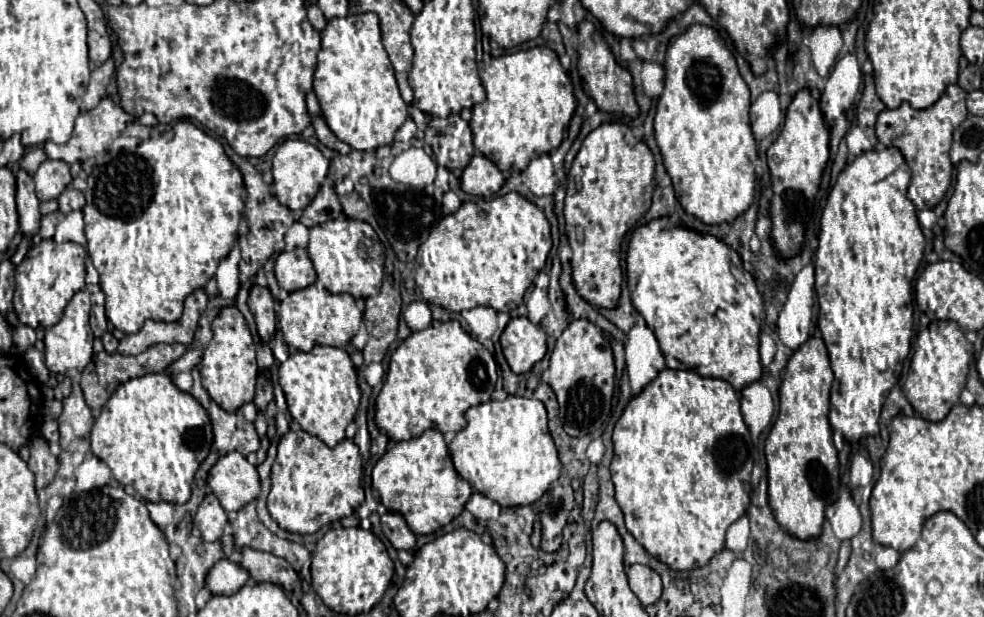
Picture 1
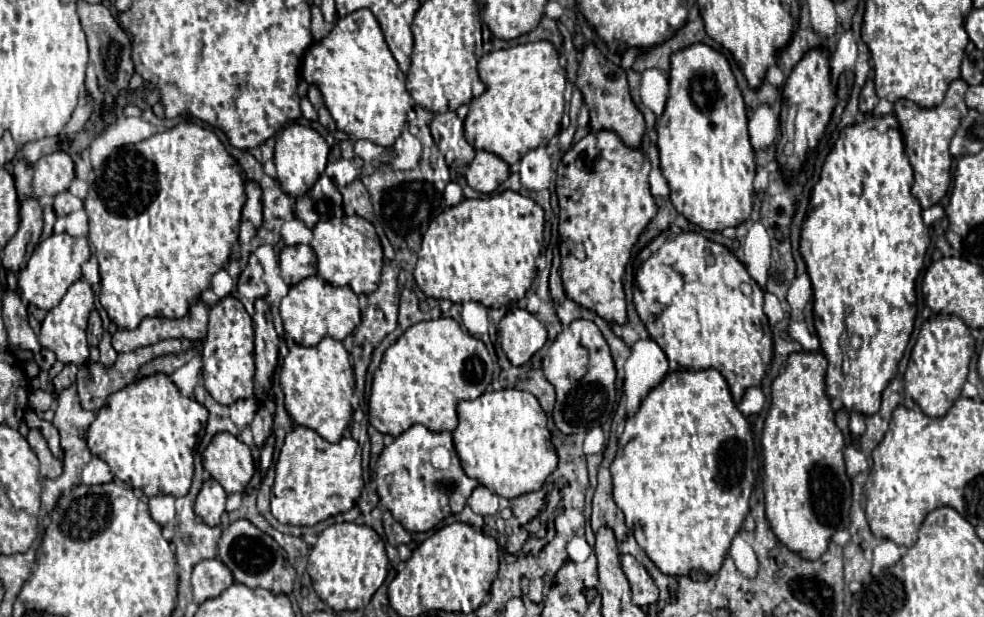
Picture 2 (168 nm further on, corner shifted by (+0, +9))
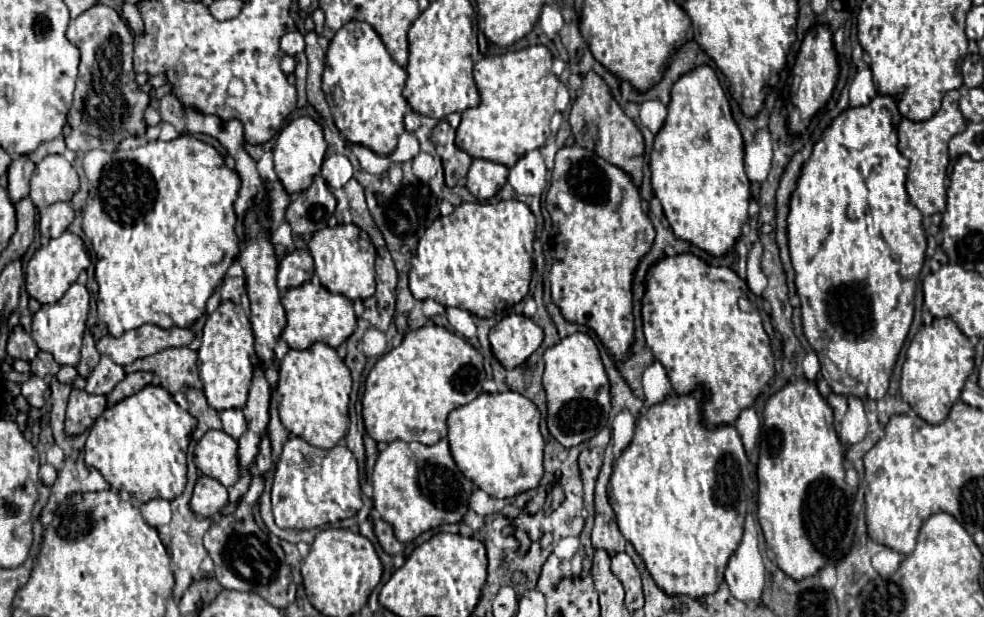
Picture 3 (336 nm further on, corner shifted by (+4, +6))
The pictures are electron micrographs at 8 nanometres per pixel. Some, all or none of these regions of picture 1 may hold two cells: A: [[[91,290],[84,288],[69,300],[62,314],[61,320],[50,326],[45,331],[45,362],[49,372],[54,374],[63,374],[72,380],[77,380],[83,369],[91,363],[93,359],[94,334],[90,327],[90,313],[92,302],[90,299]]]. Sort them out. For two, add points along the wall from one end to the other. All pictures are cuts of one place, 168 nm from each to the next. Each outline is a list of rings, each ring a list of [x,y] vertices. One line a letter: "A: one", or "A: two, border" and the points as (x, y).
A: one

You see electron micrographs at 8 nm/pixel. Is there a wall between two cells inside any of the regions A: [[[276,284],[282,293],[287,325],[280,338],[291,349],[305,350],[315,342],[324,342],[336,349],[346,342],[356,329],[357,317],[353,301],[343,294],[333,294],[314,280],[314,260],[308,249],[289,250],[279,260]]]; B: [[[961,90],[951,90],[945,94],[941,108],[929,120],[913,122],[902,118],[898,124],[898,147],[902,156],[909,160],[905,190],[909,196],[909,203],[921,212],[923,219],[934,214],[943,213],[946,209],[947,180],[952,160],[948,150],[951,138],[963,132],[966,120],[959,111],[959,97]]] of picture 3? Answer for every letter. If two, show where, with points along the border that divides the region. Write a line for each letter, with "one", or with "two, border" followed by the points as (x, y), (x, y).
A: two, border (313, 280), (289, 287), (282, 293)
B: one

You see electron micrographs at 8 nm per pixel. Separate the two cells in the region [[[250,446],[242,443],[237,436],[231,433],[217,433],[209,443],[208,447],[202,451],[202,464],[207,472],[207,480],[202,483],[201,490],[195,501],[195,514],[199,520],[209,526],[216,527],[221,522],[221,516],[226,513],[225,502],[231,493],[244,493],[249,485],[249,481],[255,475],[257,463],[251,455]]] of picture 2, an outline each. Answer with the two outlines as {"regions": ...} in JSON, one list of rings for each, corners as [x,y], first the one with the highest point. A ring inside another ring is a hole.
{"regions":[[[[217,433],[202,451],[202,464],[208,477],[215,479],[227,492],[244,493],[255,475],[257,463],[250,446],[231,433]]],[[[207,477],[200,488],[194,503],[195,514],[200,521],[216,527],[221,522],[223,513],[226,513],[225,502],[228,494],[215,479],[210,477]]]]}

